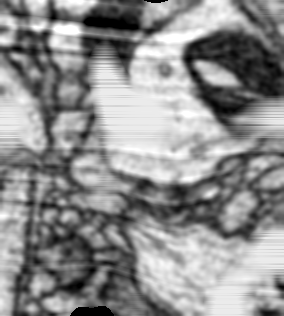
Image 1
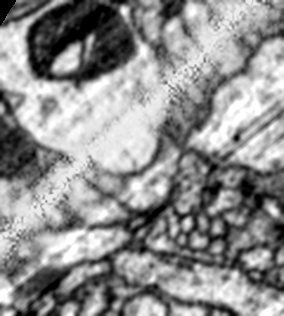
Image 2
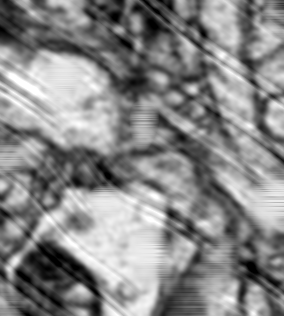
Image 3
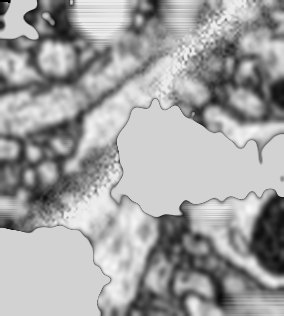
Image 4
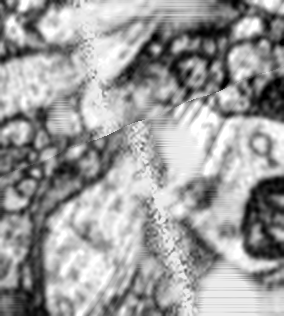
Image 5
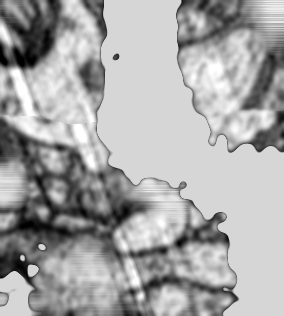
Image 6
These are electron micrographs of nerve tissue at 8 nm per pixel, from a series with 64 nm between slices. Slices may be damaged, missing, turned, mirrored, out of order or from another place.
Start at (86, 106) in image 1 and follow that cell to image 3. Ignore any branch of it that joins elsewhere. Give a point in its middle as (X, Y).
(181, 252)

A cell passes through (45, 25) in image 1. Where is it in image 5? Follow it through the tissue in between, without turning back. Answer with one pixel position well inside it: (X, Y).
(245, 28)

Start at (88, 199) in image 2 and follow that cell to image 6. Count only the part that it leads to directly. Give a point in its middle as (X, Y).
(54, 189)

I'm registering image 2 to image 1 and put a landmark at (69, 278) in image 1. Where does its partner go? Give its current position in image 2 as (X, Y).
(266, 233)

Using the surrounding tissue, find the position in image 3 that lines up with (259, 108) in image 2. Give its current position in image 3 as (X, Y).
(55, 101)

